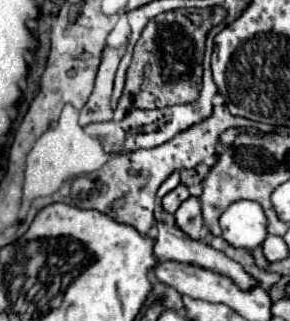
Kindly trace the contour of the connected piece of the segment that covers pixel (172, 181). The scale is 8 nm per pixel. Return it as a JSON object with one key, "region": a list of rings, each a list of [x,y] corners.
{"region":[[[174,172],[174,174],[168,176],[168,178],[164,180],[164,184],[158,188],[158,198],[164,198],[164,196],[166,196],[170,190],[174,190],[178,184],[180,184],[180,174]]]}

